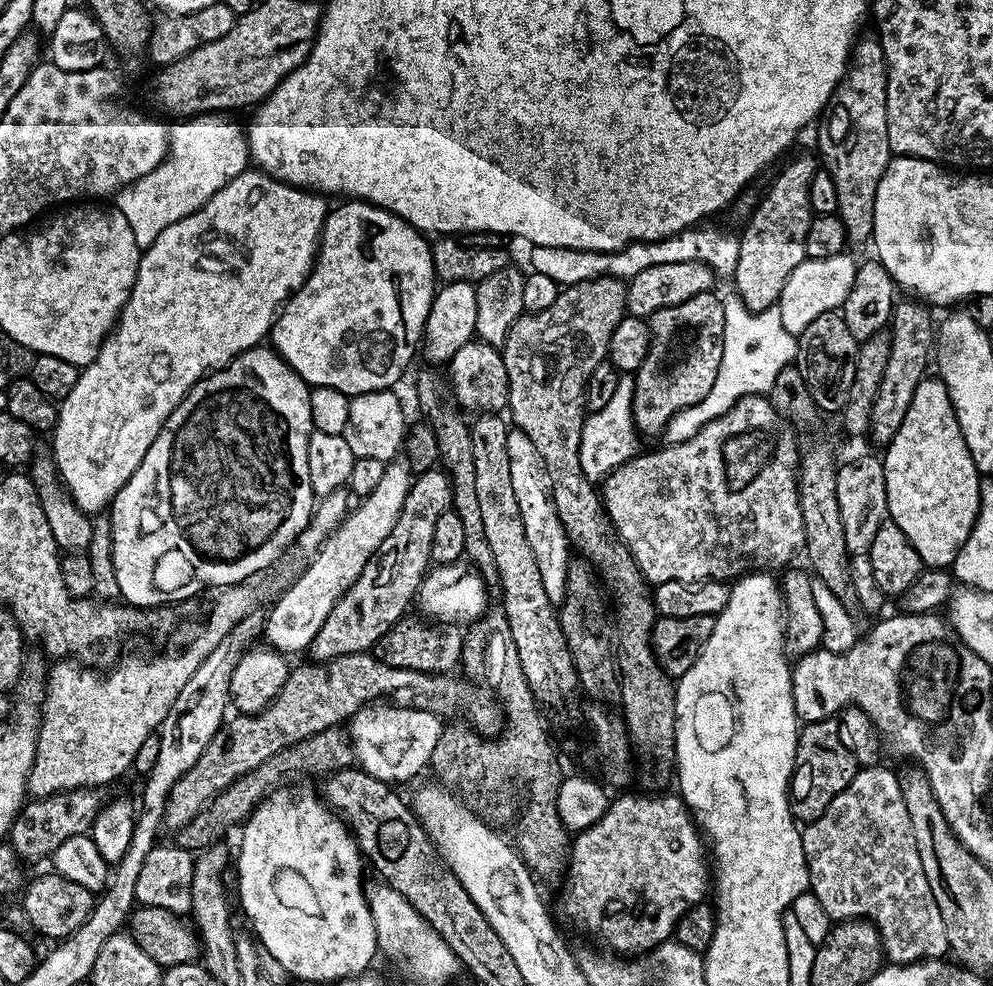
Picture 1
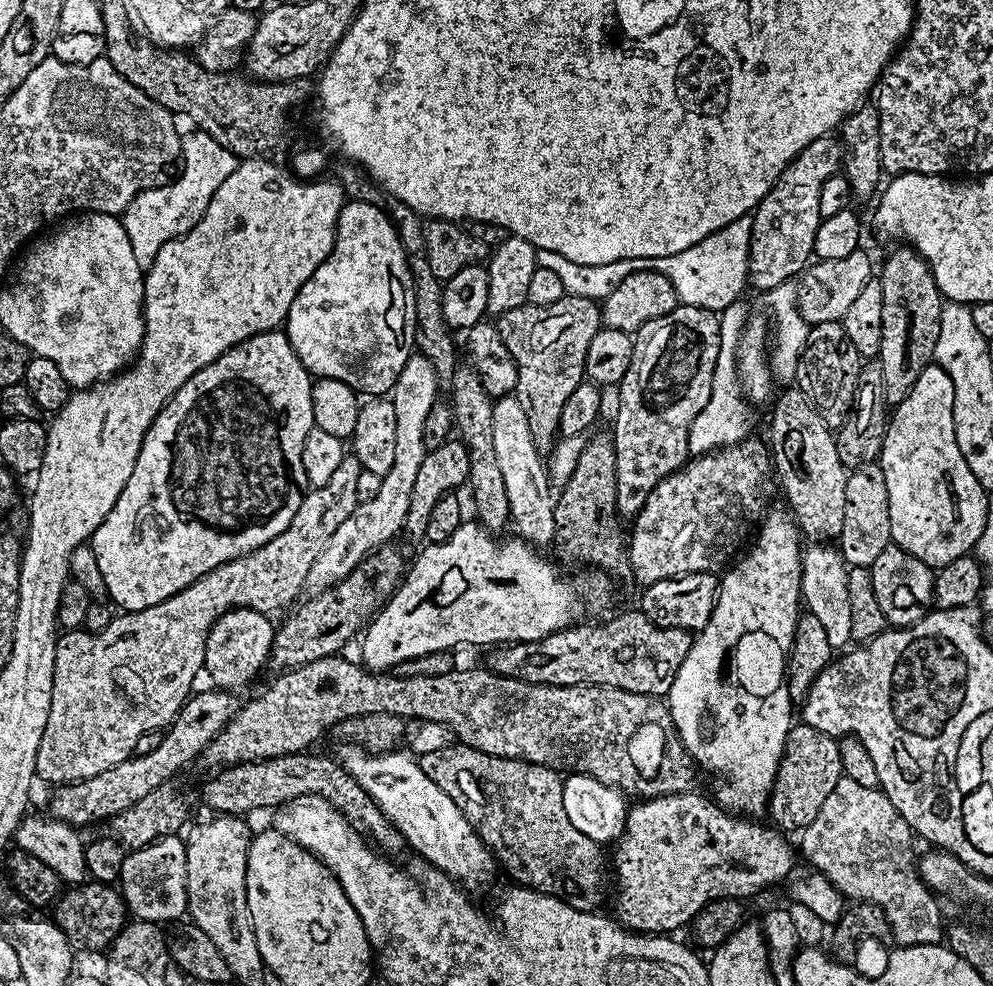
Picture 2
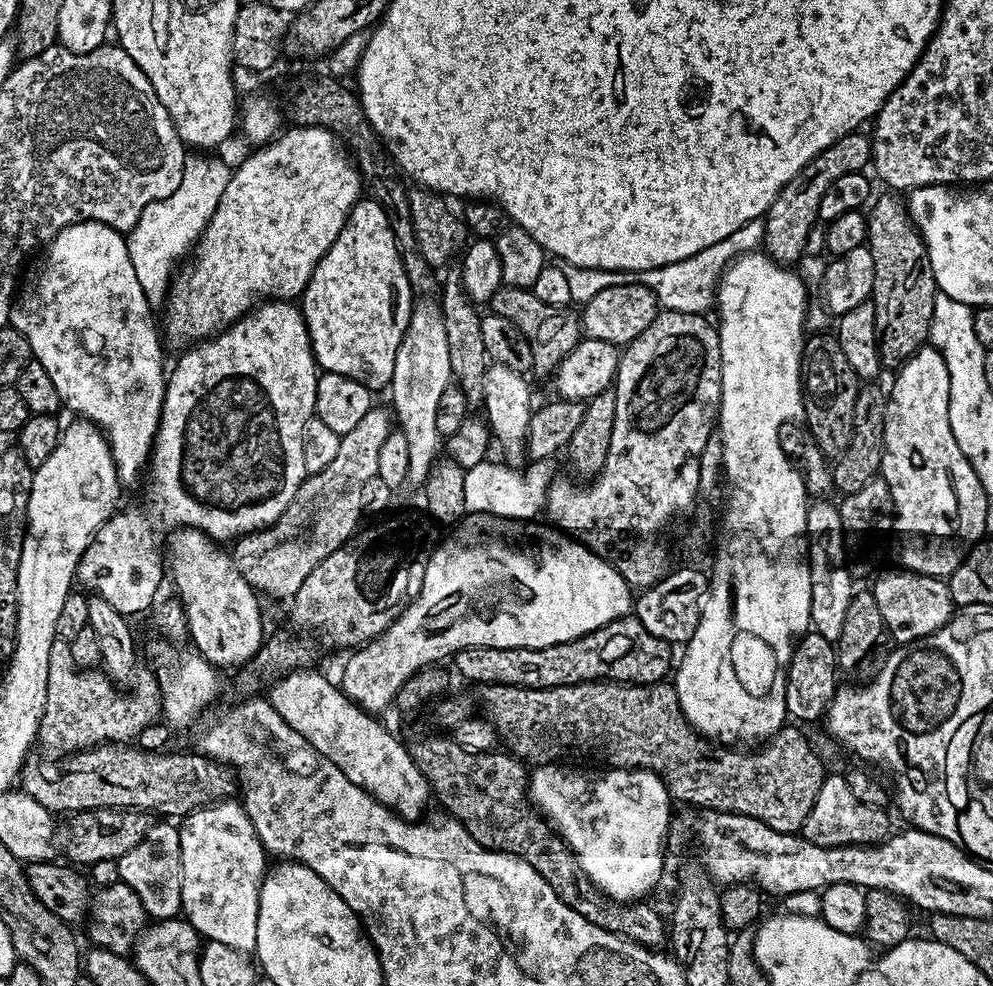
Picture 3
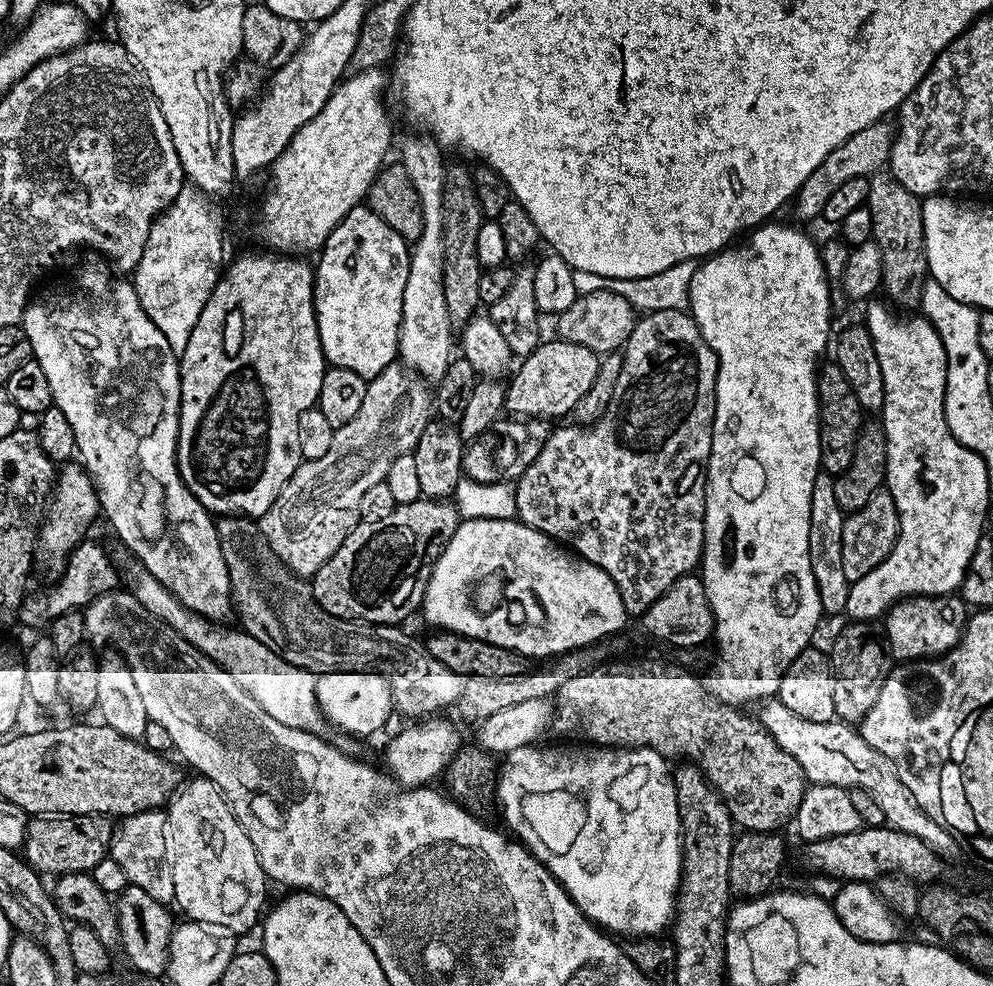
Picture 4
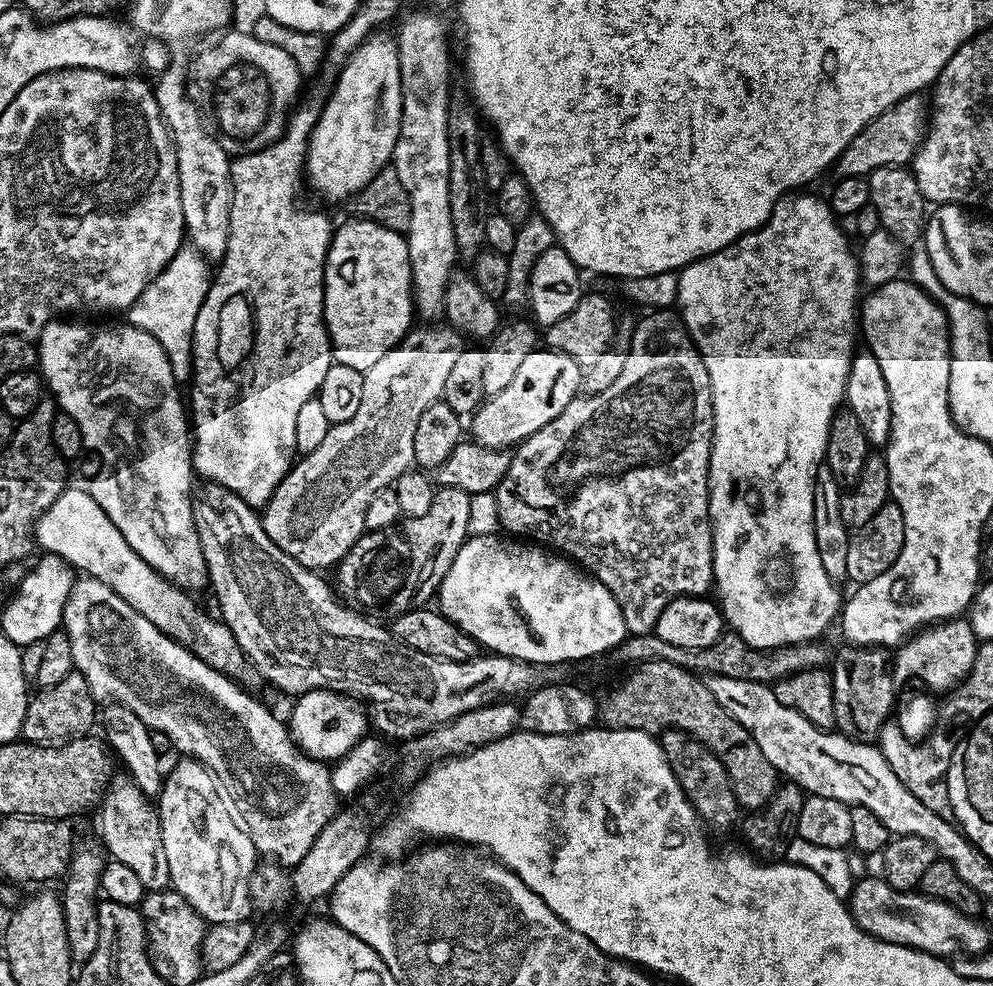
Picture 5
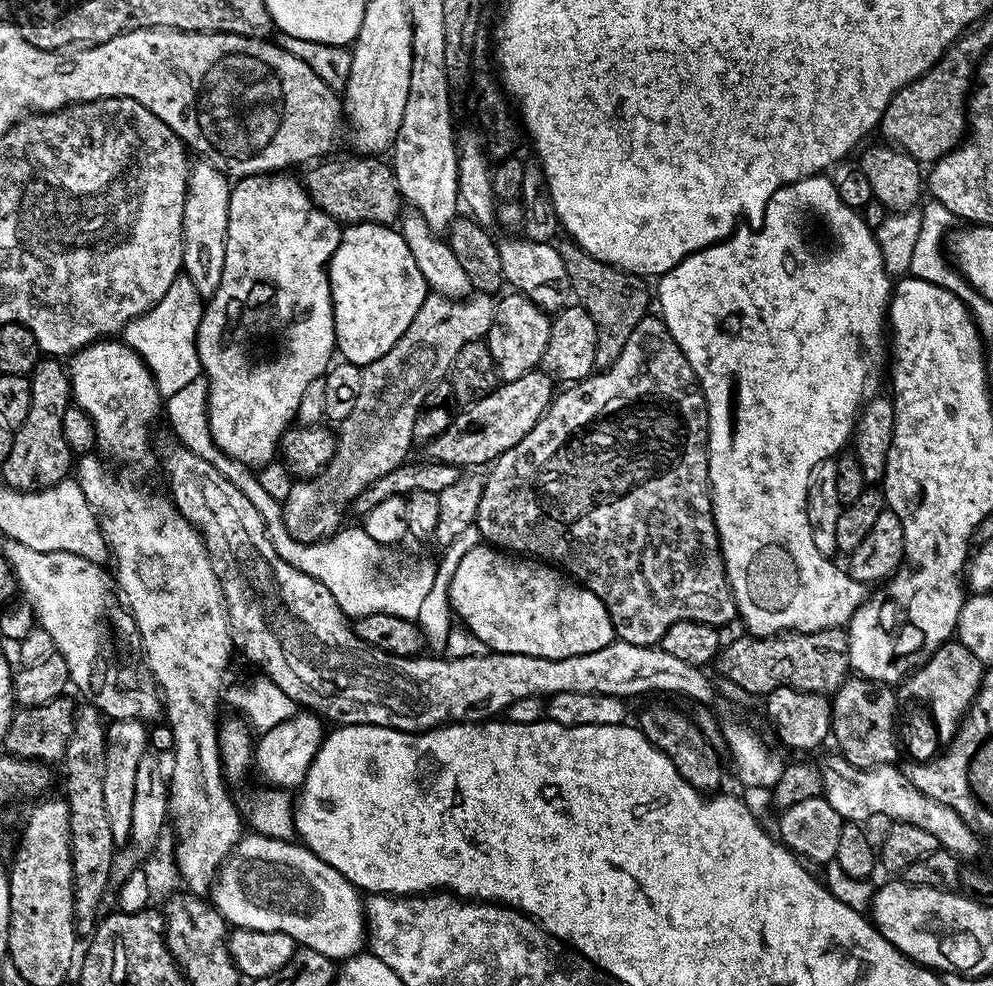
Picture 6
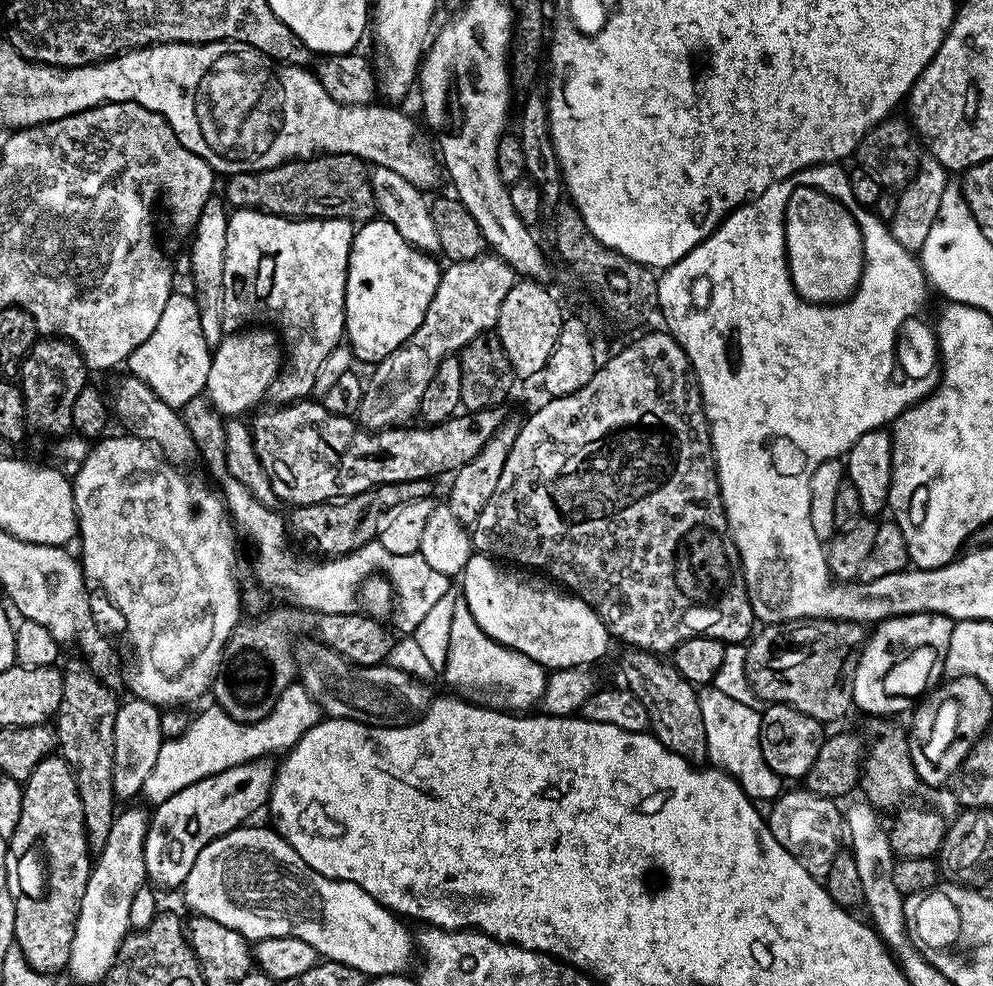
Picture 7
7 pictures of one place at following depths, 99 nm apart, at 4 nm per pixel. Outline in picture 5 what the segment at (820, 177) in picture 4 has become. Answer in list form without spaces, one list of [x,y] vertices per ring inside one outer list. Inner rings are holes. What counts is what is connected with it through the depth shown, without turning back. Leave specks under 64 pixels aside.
[[[913,94],[902,98],[897,104],[887,108],[878,118],[865,126],[865,128],[852,139],[850,146],[842,150],[839,160],[834,168],[840,176],[867,177],[874,170],[885,168],[891,164],[901,166],[911,165],[916,156],[920,143],[924,141],[924,133],[930,123],[930,108],[923,95]]]

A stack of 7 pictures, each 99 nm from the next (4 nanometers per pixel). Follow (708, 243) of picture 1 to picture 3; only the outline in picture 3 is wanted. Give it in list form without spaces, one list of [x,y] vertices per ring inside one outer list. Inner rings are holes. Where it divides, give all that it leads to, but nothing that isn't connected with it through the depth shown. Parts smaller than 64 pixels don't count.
[[[763,219],[746,222],[739,230],[734,230],[722,242],[714,242],[714,246],[706,246],[706,250],[698,250],[690,258],[682,262],[674,262],[670,266],[662,266],[645,272],[608,272],[597,268],[576,267],[573,264],[562,262],[559,267],[569,283],[570,296],[573,303],[583,304],[594,298],[595,294],[607,286],[622,284],[644,284],[656,296],[656,302],[661,309],[669,312],[698,312],[707,313],[713,307],[716,299],[716,289],[720,286],[720,277],[734,261],[748,252],[757,251],[764,242]]]

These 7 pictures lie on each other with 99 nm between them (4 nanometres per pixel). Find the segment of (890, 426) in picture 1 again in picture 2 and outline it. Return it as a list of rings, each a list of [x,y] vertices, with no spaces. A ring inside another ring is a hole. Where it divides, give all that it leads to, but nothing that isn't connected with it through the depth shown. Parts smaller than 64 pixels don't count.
[[[899,246],[884,260],[884,265],[879,265],[878,279],[882,286],[882,338],[880,339],[880,355],[878,363],[882,370],[882,382],[884,383],[884,399],[889,405],[895,406],[902,402],[902,398],[906,398],[906,394],[914,386],[914,382],[918,382],[918,374],[922,374],[922,370],[933,363],[934,360],[934,346],[938,346],[938,330],[940,329],[940,315],[944,309],[942,303],[942,293],[940,287],[936,284],[936,279],[932,273],[932,268],[921,257],[920,253],[911,246]]]

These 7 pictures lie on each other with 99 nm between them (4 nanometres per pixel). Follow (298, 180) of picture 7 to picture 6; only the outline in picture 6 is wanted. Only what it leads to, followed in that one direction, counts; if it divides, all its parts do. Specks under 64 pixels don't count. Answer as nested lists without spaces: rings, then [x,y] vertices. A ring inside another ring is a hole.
[[[364,154],[360,160],[348,160],[340,165],[336,160],[325,159],[323,162],[316,162],[311,165],[308,177],[303,177],[302,183],[308,189],[308,196],[314,201],[317,208],[320,208],[328,216],[333,216],[341,225],[350,224],[386,224],[395,225],[402,215],[402,197],[400,187],[396,181],[396,174],[392,170],[391,163],[382,161],[372,154]]]

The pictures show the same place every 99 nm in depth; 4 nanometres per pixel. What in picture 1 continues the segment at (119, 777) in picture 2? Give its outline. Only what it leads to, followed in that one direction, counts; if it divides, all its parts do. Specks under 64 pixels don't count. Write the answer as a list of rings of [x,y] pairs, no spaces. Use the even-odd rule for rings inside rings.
[[[103,787],[75,788],[69,792],[55,792],[53,796],[29,799],[10,829],[10,842],[20,859],[29,865],[39,860],[47,861],[66,838],[85,835],[106,803],[104,792]]]

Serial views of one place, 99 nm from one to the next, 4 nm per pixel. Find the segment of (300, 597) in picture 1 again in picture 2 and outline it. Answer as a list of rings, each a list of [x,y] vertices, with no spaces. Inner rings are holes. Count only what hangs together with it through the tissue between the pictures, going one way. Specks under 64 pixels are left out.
[[[412,355],[406,362],[402,374],[398,374],[395,386],[392,387],[390,399],[394,406],[396,419],[396,437],[394,438],[394,462],[390,470],[381,476],[378,494],[369,500],[361,500],[356,505],[346,522],[334,530],[334,534],[326,542],[326,546],[314,558],[314,566],[310,566],[308,574],[309,585],[317,584],[317,589],[332,587],[344,580],[367,556],[372,555],[377,548],[385,547],[404,528],[404,519],[410,510],[410,490],[414,490],[414,481],[418,469],[422,467],[422,458],[426,451],[424,447],[424,427],[426,414],[437,404],[438,381],[434,366],[424,356]]]

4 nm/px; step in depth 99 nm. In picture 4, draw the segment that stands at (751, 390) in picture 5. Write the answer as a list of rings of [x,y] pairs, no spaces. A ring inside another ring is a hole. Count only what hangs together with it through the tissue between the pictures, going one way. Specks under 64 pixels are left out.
[[[765,222],[759,225],[759,227],[749,235],[753,236],[750,237],[745,244],[737,243],[735,246],[729,246],[707,257],[707,259],[697,267],[694,278],[690,282],[690,290],[688,291],[690,315],[696,319],[696,325],[702,334],[702,338],[706,338],[710,350],[714,350],[716,361],[720,364],[718,366],[718,374],[716,375],[716,417],[712,423],[712,449],[708,455],[706,483],[704,486],[704,555],[702,557],[702,579],[704,582],[704,589],[708,595],[708,601],[712,607],[714,644],[716,640],[716,665],[712,668],[712,677],[710,677],[709,680],[706,680],[706,692],[711,699],[718,700],[721,704],[727,704],[729,706],[748,706],[744,704],[752,703],[755,705],[757,702],[763,702],[769,698],[775,697],[780,691],[782,674],[790,666],[790,662],[794,662],[794,658],[798,658],[798,654],[802,654],[802,650],[813,643],[812,635],[815,634],[816,627],[820,624],[820,616],[822,617],[820,599],[818,598],[818,586],[814,582],[814,570],[810,570],[810,498],[812,497],[812,491],[814,490],[816,476],[822,470],[820,466],[820,398],[816,391],[816,378],[818,375],[818,365],[821,363],[820,355],[823,354],[824,347],[826,347],[827,344],[829,347],[830,336],[828,340],[828,331],[831,330],[832,323],[834,323],[831,306],[831,290],[828,288],[828,274],[827,270],[824,268],[823,258],[820,256],[820,249],[817,241],[812,241],[800,228],[791,228],[788,224],[772,223],[776,222]]]

